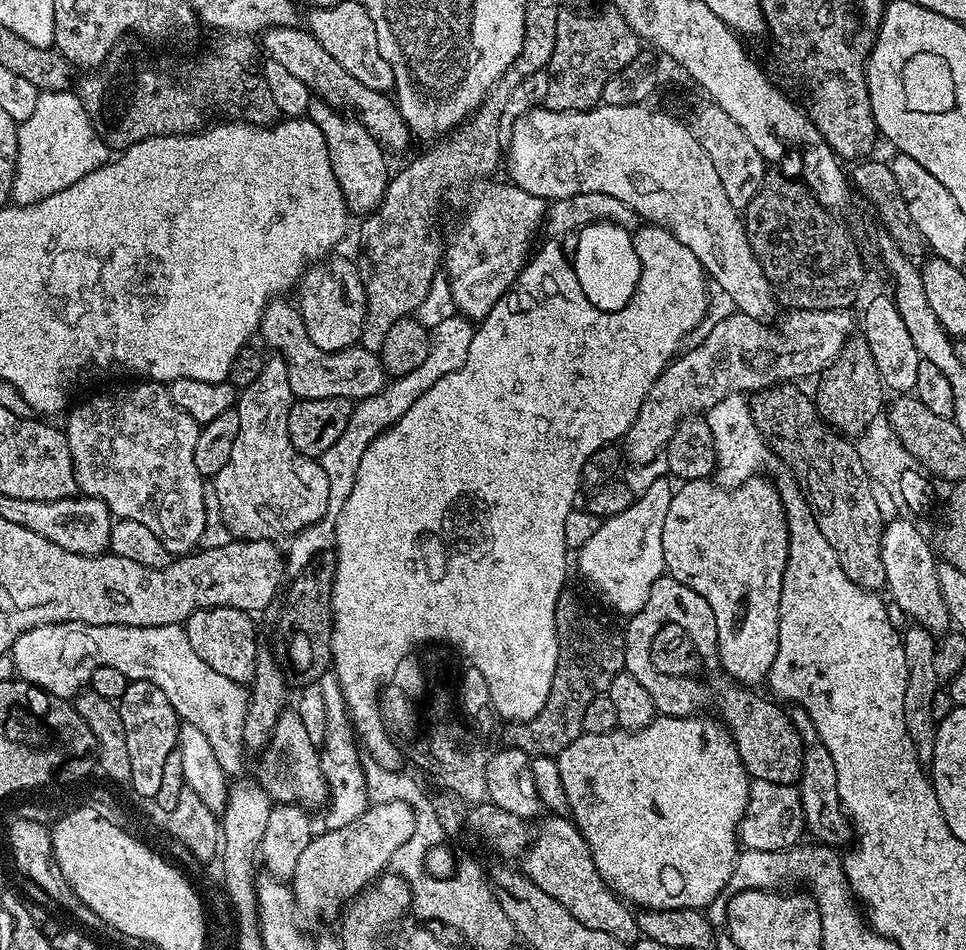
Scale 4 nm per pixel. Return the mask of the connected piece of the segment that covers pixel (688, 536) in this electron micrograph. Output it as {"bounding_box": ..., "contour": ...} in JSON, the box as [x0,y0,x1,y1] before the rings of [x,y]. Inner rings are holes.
{"bounding_box":[662,474,788,686],"contour":[[[752,474],[732,488],[706,480],[685,480],[673,491],[666,523],[662,526],[662,550],[667,575],[690,586],[710,602],[718,626],[720,666],[733,681],[756,686],[774,666],[778,654],[780,596],[788,561],[788,523],[775,483],[764,474]]]}

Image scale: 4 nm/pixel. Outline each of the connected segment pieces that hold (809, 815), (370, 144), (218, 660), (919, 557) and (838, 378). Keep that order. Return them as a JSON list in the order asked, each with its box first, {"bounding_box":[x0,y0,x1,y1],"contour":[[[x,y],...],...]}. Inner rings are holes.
[{"bounding_box":[790,707,854,846],"contour":[[[793,707],[790,715],[792,725],[798,730],[798,734],[805,743],[798,787],[802,798],[802,810],[804,811],[804,822],[807,831],[809,833],[813,832],[816,835],[813,837],[821,844],[841,846],[840,844],[845,843],[844,845],[847,845],[849,843],[848,835],[851,837],[854,829],[848,817],[844,815],[844,809],[840,807],[834,758],[830,758],[830,750],[826,750],[826,746],[818,739],[814,722],[810,718],[810,714],[806,714],[804,708]]]},{"bounding_box":[306,98,390,213],"contour":[[[313,98],[308,103],[306,116],[314,122],[314,126],[318,126],[318,130],[322,130],[322,138],[326,138],[330,166],[334,166],[334,178],[338,178],[338,186],[342,186],[349,213],[375,212],[384,201],[390,179],[388,164],[384,161],[385,149],[371,136],[359,119],[345,114],[341,109],[330,107],[325,100]]]},{"bounding_box":[186,608,262,685],"contour":[[[203,608],[186,621],[186,629],[195,653],[206,665],[241,685],[251,685],[256,676],[256,655],[262,644],[256,641],[256,624],[251,615],[233,608]]]},{"bounding_box":[882,519,950,634],"contour":[[[889,519],[882,534],[882,566],[886,570],[886,592],[889,592],[891,603],[904,611],[909,621],[919,627],[930,630],[933,634],[949,631],[950,617],[948,607],[942,598],[936,573],[937,559],[929,537],[924,537],[908,520]]]},{"bounding_box":[814,335,886,438],"contour":[[[853,335],[844,343],[838,358],[832,360],[828,369],[819,377],[818,383],[820,385],[814,391],[818,414],[829,428],[842,436],[857,438],[863,435],[871,419],[885,407],[886,387],[863,335]]]}]

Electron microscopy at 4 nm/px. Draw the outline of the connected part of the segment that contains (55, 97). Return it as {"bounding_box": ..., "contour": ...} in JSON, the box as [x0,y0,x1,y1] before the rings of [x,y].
{"bounding_box":[11,90,110,205],"contour":[[[72,90],[41,92],[34,114],[18,125],[16,133],[18,154],[11,199],[17,205],[33,204],[58,190],[66,190],[110,159],[108,145],[94,130],[79,95]]]}

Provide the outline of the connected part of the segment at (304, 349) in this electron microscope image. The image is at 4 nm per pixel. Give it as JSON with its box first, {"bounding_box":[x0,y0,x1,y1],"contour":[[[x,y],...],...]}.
{"bounding_box":[259,298,390,402],"contour":[[[288,298],[269,300],[260,319],[259,335],[264,335],[266,343],[273,353],[279,354],[290,370],[290,390],[296,400],[321,400],[322,398],[346,398],[359,402],[378,394],[389,383],[390,377],[385,372],[379,355],[365,348],[353,346],[341,352],[318,350],[306,334],[306,322],[299,307]]]}

